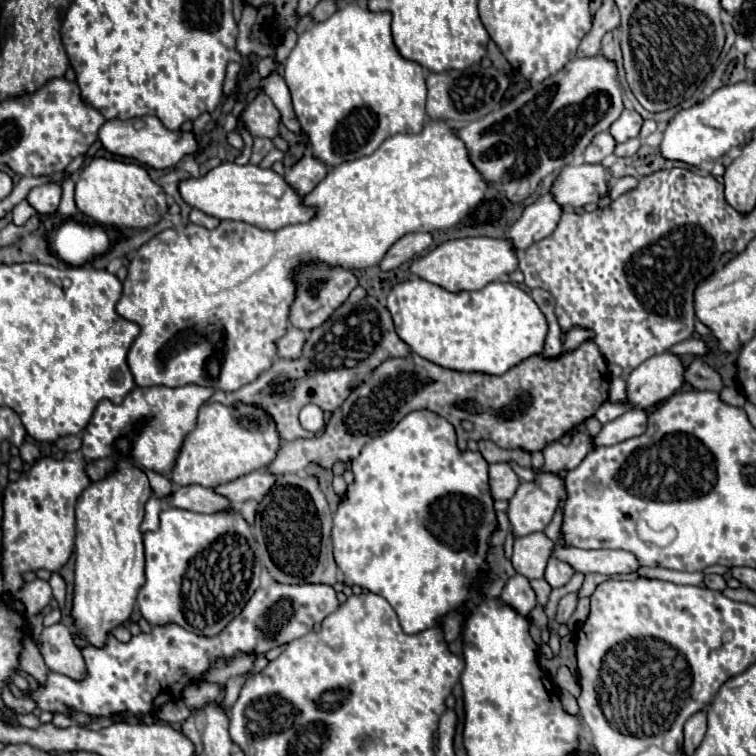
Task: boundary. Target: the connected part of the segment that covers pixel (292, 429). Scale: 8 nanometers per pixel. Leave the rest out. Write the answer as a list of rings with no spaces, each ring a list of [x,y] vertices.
[[[366,296],[358,304],[342,304],[322,326],[306,334],[306,344],[302,354],[294,360],[276,356],[272,366],[262,372],[254,382],[246,384],[236,392],[218,390],[210,402],[220,402],[226,406],[248,404],[264,410],[274,422],[276,432],[282,440],[310,438],[314,434],[306,432],[298,422],[298,412],[306,404],[318,404],[324,412],[334,412],[350,396],[350,392],[362,384],[384,360],[406,358],[410,348],[394,332],[394,324],[386,306],[376,298]]]

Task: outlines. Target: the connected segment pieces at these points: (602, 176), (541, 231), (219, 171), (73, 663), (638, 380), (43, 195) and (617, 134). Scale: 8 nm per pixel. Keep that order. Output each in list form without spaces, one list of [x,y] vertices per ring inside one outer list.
[[[600,164],[564,166],[554,178],[550,194],[562,208],[580,208],[598,202],[608,194],[606,172],[608,170]]]
[[[544,194],[538,202],[530,204],[520,220],[506,232],[512,248],[516,252],[526,250],[530,244],[550,236],[560,220],[562,208],[552,200],[550,194]]]
[[[234,162],[220,164],[202,178],[190,178],[180,184],[182,198],[204,214],[216,216],[220,220],[242,220],[258,228],[276,230],[286,224],[308,222],[316,216],[312,206],[304,204],[304,198],[272,168],[260,168],[254,164],[238,166]]]
[[[58,622],[44,628],[38,638],[38,648],[52,672],[60,672],[74,680],[84,678],[84,658],[72,638],[72,632],[64,624]]]
[[[672,352],[648,358],[628,376],[628,402],[652,410],[658,400],[668,400],[684,386],[684,372],[680,356]]]
[[[48,182],[42,184],[38,188],[32,188],[28,194],[28,202],[40,212],[40,214],[50,214],[56,212],[58,204],[60,204],[60,196],[62,196],[62,188],[58,182]]]
[[[624,110],[622,116],[610,126],[610,134],[614,136],[616,142],[626,142],[630,138],[638,138],[640,136],[640,130],[642,130],[642,124],[644,124],[644,118],[634,110]]]

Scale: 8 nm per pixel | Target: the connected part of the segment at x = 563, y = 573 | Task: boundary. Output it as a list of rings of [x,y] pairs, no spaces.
[[[550,558],[548,560],[548,566],[546,566],[546,582],[552,586],[552,588],[560,588],[564,584],[570,582],[570,578],[574,576],[574,568],[568,564],[568,562],[562,562],[558,558]]]

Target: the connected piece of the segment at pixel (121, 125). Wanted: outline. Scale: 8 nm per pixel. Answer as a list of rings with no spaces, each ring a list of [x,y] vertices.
[[[144,116],[140,118],[144,126],[136,126],[134,122],[136,120],[108,120],[104,124],[104,128],[100,128],[100,140],[104,144],[104,148],[112,154],[118,154],[118,156],[126,156],[126,158],[132,158],[140,164],[148,164],[156,170],[166,170],[166,168],[172,168],[176,166],[186,154],[194,154],[198,150],[198,140],[194,136],[192,130],[188,132],[182,132],[182,130],[166,130],[164,124],[156,118],[156,116]]]

